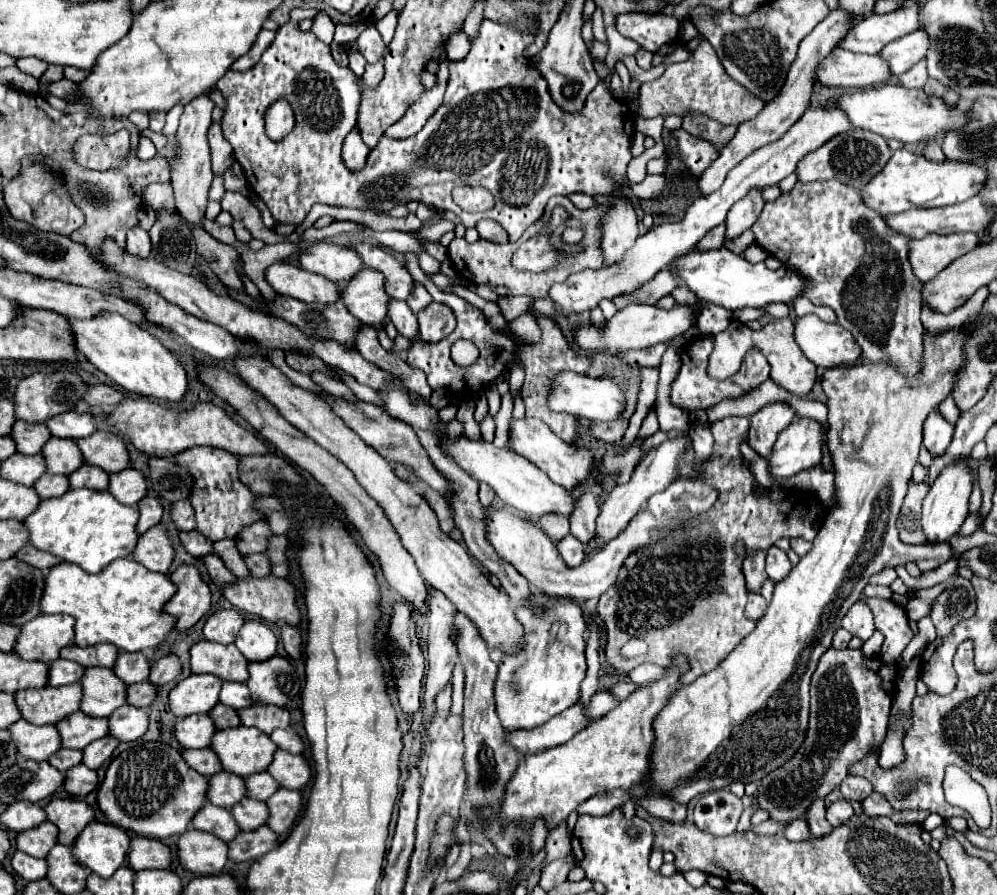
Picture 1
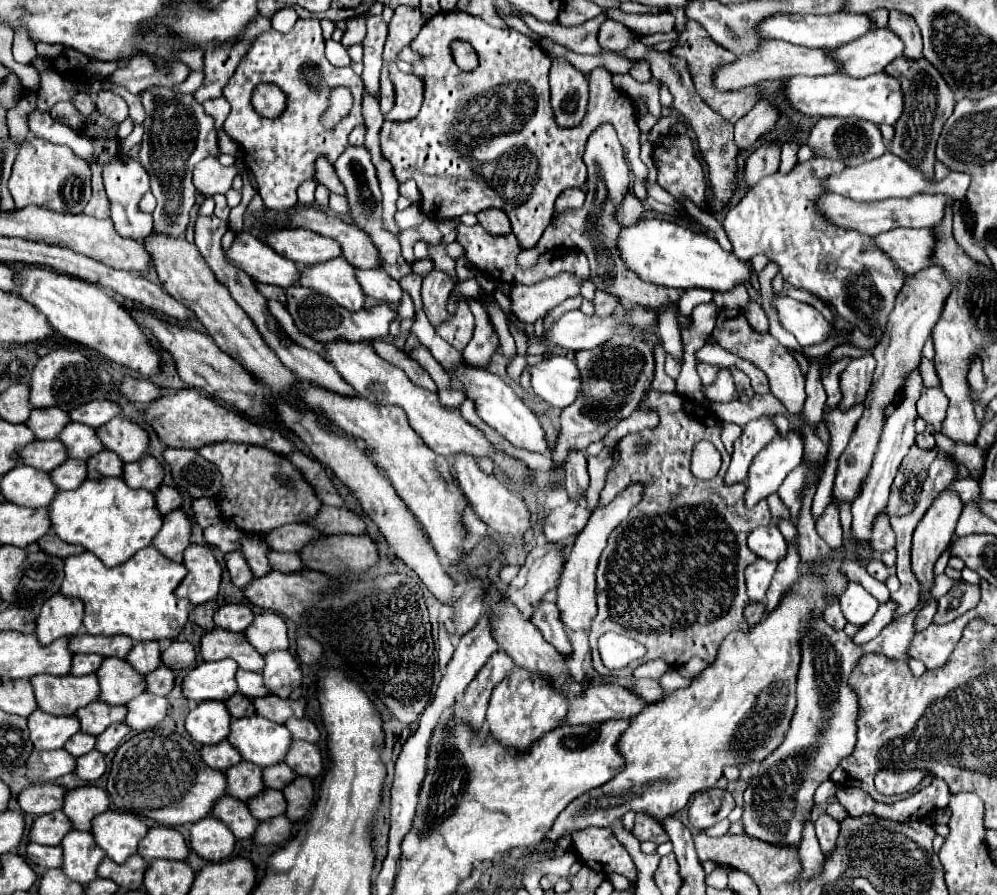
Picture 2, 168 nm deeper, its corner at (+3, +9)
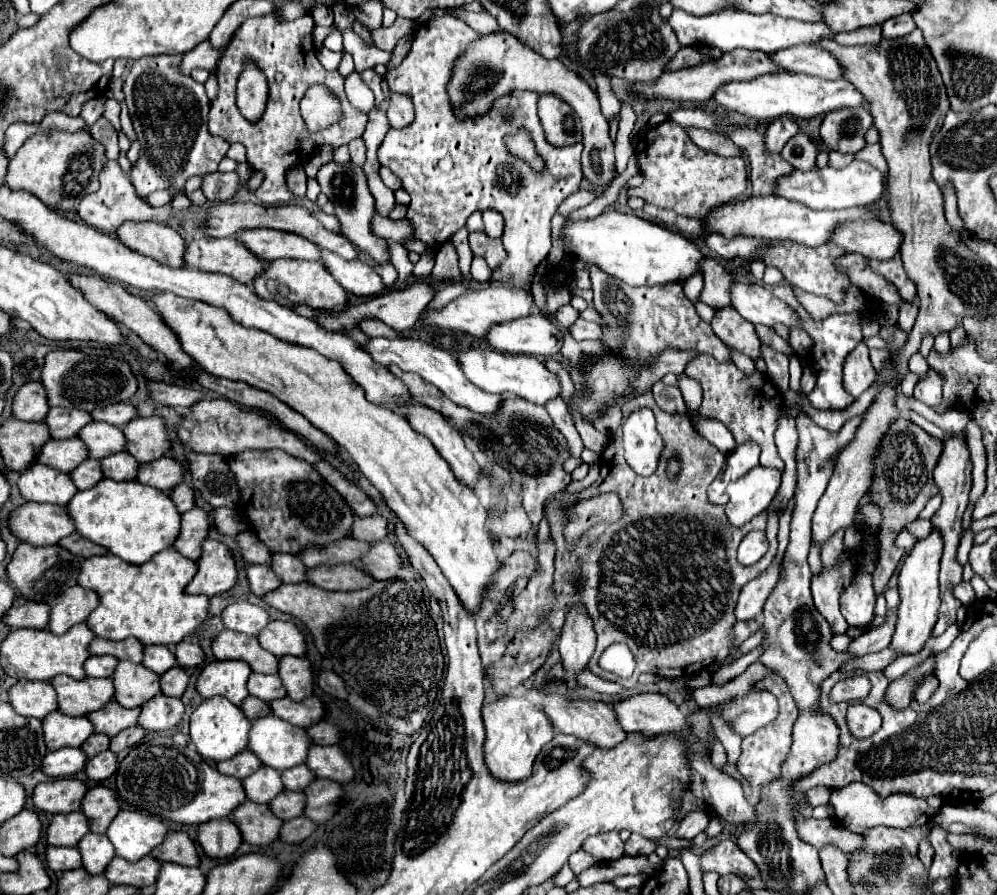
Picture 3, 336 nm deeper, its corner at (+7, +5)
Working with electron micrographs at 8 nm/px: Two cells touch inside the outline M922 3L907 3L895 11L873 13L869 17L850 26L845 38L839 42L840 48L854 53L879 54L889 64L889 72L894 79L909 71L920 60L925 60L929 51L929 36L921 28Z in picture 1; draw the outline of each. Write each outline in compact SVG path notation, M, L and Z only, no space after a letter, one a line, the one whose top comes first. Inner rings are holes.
M907 3L895 11L873 13L850 26L840 48L854 53L875 55L900 37L921 29L922 3Z
M917 29L904 37L896 39L884 46L879 54L889 64L889 72L894 79L909 71L920 60L925 60L929 51L929 36L924 30Z

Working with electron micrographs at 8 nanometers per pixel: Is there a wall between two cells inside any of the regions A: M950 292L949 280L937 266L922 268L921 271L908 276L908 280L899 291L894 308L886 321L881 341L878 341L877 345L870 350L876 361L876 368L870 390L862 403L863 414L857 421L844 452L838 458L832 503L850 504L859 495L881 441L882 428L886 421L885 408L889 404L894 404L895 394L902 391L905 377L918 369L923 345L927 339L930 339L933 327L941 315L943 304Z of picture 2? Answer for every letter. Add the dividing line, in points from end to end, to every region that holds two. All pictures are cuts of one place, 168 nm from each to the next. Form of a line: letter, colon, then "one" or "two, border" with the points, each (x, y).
A: one

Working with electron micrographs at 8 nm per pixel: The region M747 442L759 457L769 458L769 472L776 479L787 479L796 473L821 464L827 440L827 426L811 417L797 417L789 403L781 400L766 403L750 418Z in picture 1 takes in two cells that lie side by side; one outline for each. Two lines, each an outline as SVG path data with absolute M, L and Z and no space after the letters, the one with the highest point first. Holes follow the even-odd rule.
M781 400L766 403L749 419L747 442L759 457L769 458L778 435L797 418L797 412L789 403Z
M797 417L778 435L769 454L769 472L776 479L787 479L796 473L821 464L827 440L827 426L811 417Z

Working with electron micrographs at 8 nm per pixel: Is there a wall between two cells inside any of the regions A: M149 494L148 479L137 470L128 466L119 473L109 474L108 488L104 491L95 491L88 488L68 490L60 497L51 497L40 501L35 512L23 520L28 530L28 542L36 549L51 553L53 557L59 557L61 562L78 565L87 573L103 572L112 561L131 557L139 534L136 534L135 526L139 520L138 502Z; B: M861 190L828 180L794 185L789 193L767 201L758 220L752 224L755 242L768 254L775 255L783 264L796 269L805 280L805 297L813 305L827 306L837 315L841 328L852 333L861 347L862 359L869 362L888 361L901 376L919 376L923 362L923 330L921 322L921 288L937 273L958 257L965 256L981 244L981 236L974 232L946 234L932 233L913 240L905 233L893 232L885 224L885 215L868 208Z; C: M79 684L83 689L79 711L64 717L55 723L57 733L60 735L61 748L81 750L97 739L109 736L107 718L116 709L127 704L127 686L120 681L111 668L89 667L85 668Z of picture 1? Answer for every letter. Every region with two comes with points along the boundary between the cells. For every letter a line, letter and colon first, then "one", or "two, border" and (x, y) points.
A: two, border (107, 489), (118, 501), (136, 506)
B: two, border (913, 240), (908, 244), (908, 262), (914, 275), (923, 282)
C: two, border (79, 710), (90, 716), (106, 718)

